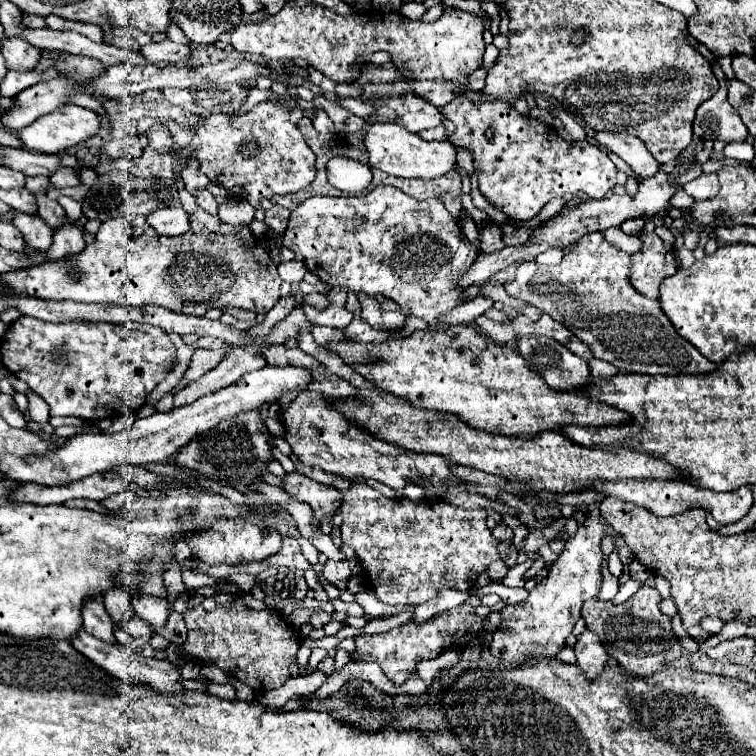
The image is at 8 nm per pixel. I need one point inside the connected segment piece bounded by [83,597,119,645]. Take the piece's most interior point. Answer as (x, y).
(95, 619)

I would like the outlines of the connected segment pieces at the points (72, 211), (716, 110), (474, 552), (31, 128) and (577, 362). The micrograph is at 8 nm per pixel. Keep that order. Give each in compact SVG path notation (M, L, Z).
M61 197L61 199L57 199L57 201L59 201L59 205L67 211L67 215L69 215L71 221L77 222L79 217L82 216L81 202L75 201L75 199L71 199L71 197Z
M725 83L720 85L711 99L699 105L693 121L693 133L707 141L721 139L725 143L735 143L747 139L749 131L737 111L729 105Z
M355 483L345 493L345 503L341 505L343 525L341 537L345 545L351 545L361 561L363 575L369 579L373 593L379 601L387 605L421 605L441 587L451 587L457 591L467 591L467 573L477 571L483 573L489 561L499 559L497 539L485 527L487 511L485 509L461 509L453 507L445 501L409 501L409 499L387 499L367 483Z
M63 105L57 111L43 115L41 119L33 121L31 125L19 129L19 137L23 141L23 145L29 151L39 151L39 153L61 153L85 139L89 139L91 135L95 135L99 127L99 115L93 113L91 109L85 107L77 107L77 105Z
M533 335L521 337L517 349L525 363L541 373L553 389L581 391L591 383L589 365L553 339Z

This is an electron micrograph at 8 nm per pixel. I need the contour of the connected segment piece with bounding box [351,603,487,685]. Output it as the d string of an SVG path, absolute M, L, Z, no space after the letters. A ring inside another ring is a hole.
M463 603L455 607L453 611L447 611L445 615L437 615L423 623L411 621L391 631L385 631L381 635L357 635L355 651L351 653L351 659L375 661L383 669L389 681L393 681L395 685L403 685L409 679L409 675L417 675L417 665L421 661L437 659L443 651L451 647L469 645L473 639L473 633L485 633L485 629L487 629L487 617L477 615L469 603Z

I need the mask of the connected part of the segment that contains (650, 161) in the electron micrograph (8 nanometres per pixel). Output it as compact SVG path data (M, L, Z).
M597 133L597 141L611 153L619 155L641 179L649 179L659 171L659 163L641 143L641 139L629 133Z

